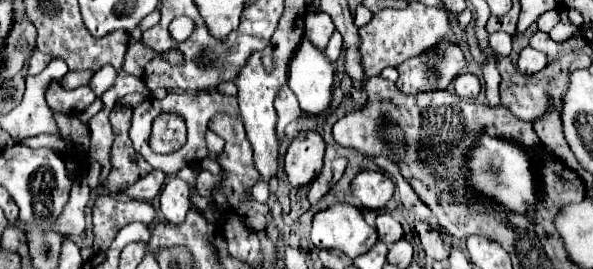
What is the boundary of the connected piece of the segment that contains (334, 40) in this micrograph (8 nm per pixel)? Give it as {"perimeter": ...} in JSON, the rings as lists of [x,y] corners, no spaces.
{"perimeter":[[[334,31],[332,34],[328,46],[325,50],[325,54],[328,60],[332,63],[340,57],[343,48],[343,39],[338,31]]]}

